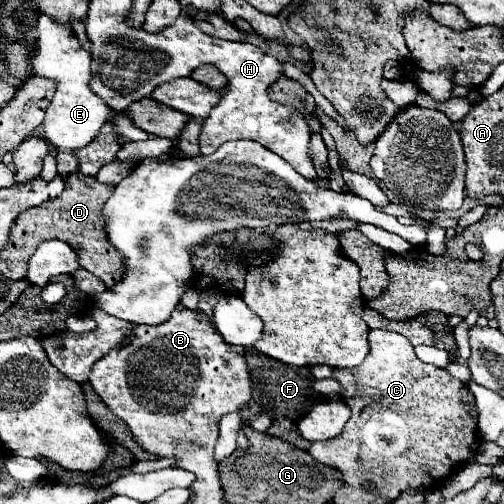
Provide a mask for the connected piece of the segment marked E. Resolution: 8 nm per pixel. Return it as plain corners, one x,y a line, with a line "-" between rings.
40,16
36,22
36,40
30,48
28,60
32,64
30,78
48,78
56,82
56,94
46,110
42,132
48,142
52,142
60,152
80,150
90,144
106,122
106,112
110,110
106,102
90,88
92,82
92,56
80,46
70,26
58,24
48,16

